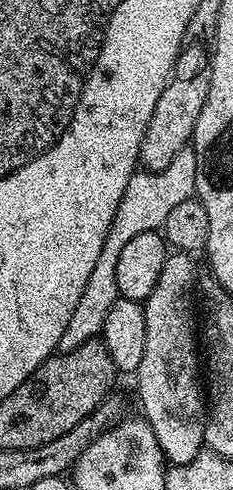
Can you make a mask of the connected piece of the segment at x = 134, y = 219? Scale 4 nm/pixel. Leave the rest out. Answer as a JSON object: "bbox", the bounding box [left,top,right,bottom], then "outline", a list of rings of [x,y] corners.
{"bbox":[57,148,197,354],"outline":[[[186,148],[167,164],[162,170],[138,169],[127,180],[127,192],[123,192],[123,200],[119,200],[119,208],[115,208],[115,216],[111,220],[111,228],[103,240],[103,248],[99,252],[99,260],[95,260],[95,268],[91,268],[91,277],[83,287],[83,296],[79,296],[79,304],[75,304],[75,312],[71,316],[67,329],[63,332],[63,340],[57,345],[58,354],[66,354],[81,344],[94,341],[100,335],[103,324],[107,320],[107,312],[111,312],[111,304],[119,297],[115,284],[115,264],[119,264],[119,256],[123,248],[135,236],[142,232],[160,231],[164,227],[169,213],[183,200],[194,197],[197,185],[197,161],[192,148]]]}

